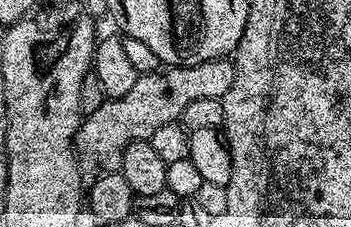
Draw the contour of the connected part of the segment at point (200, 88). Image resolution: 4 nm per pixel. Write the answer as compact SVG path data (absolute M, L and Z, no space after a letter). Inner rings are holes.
M220 58L210 60L206 63L196 65L177 65L165 68L163 71L155 73L142 73L140 78L134 83L131 91L126 91L126 95L121 97L109 97L98 107L98 111L87 114L81 120L80 130L76 132L76 155L80 162L80 175L84 179L95 179L100 176L102 167L108 160L115 158L124 152L124 148L132 141L146 141L152 138L154 131L158 127L179 122L182 111L186 111L189 103L194 103L197 99L221 100L226 91L233 85L233 75L235 66L231 60Z

